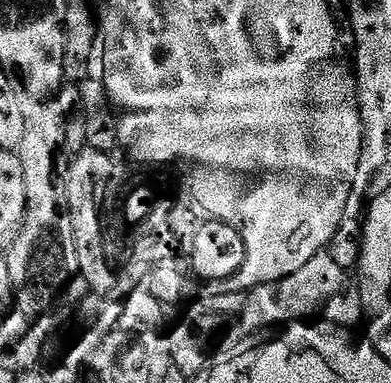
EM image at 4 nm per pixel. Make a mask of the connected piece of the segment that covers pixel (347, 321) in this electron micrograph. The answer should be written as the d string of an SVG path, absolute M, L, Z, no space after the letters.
M326 254L317 255L301 270L296 270L280 281L259 285L246 293L243 313L239 324L247 332L259 332L274 324L291 324L294 320L311 320L314 316L324 316L339 328L351 328L364 319L363 307L359 301L359 289L349 277L348 269L337 266L333 258Z

